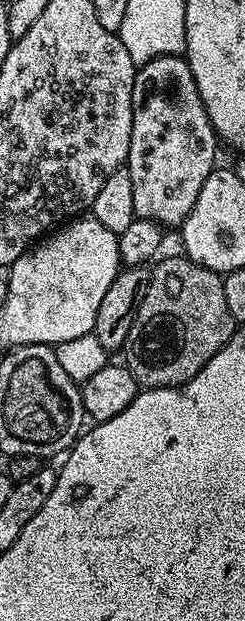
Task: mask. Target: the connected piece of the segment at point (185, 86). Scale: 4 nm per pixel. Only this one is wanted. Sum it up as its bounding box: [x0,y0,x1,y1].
[124,55,220,229]

